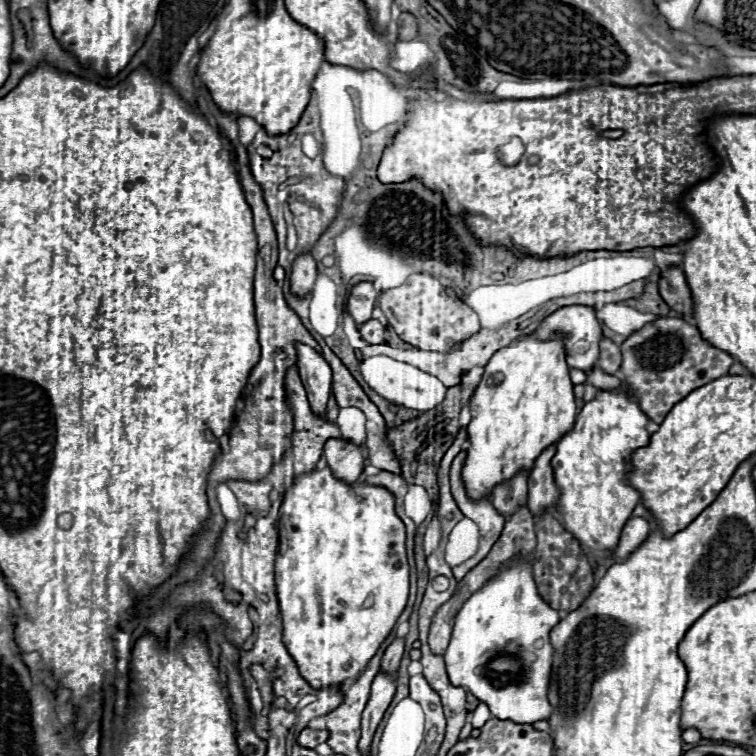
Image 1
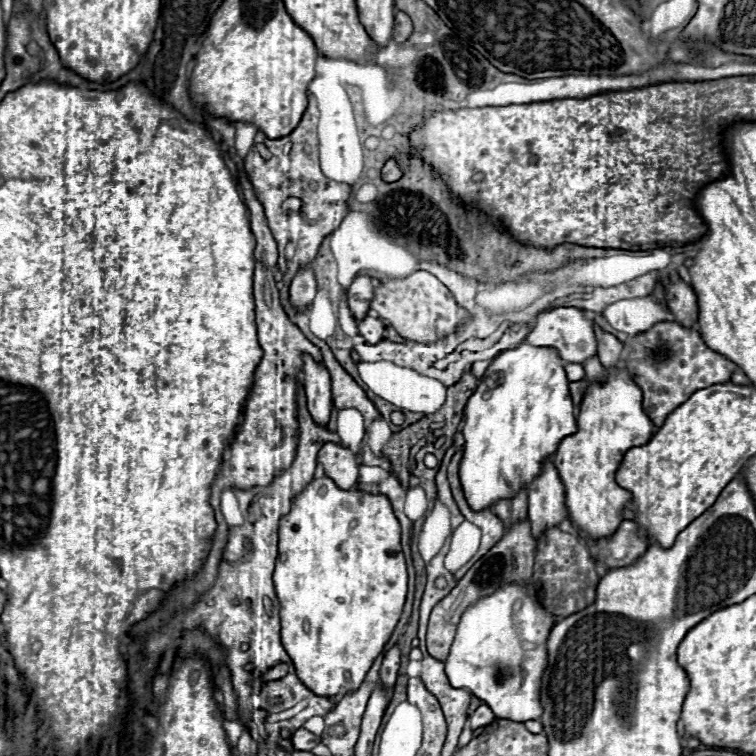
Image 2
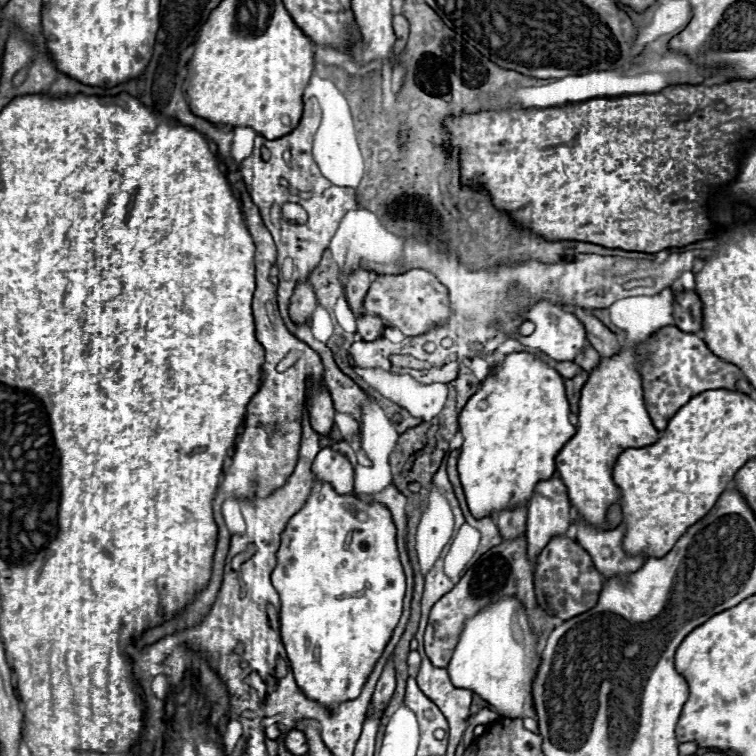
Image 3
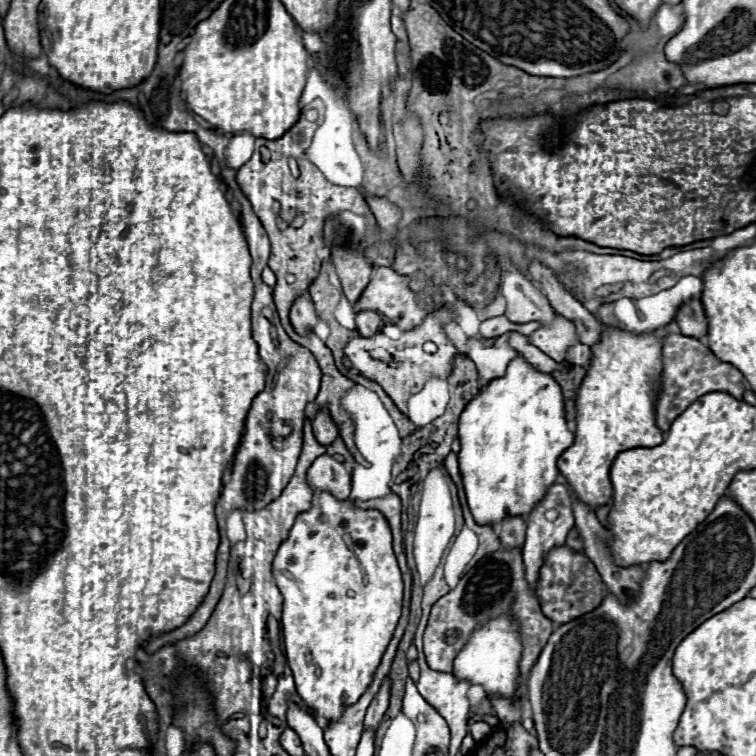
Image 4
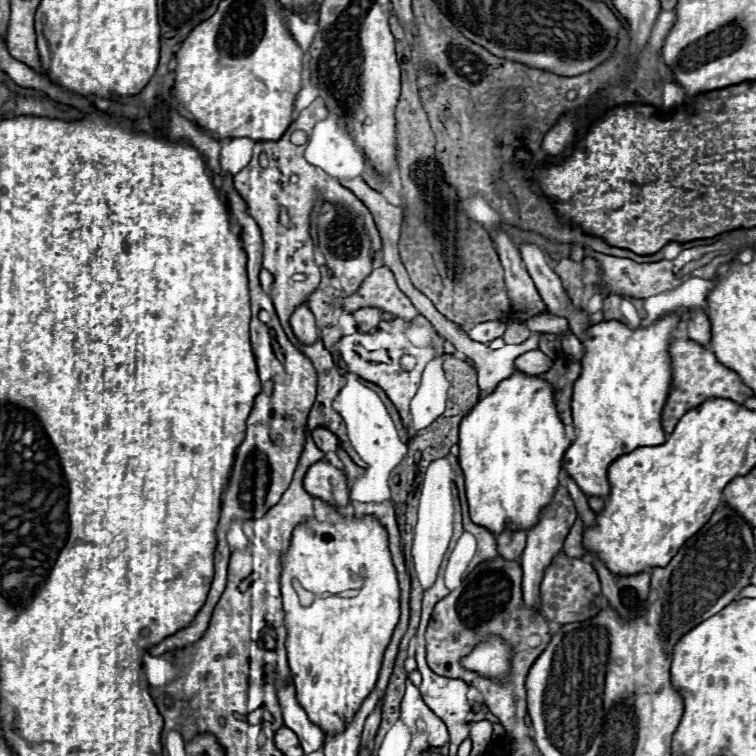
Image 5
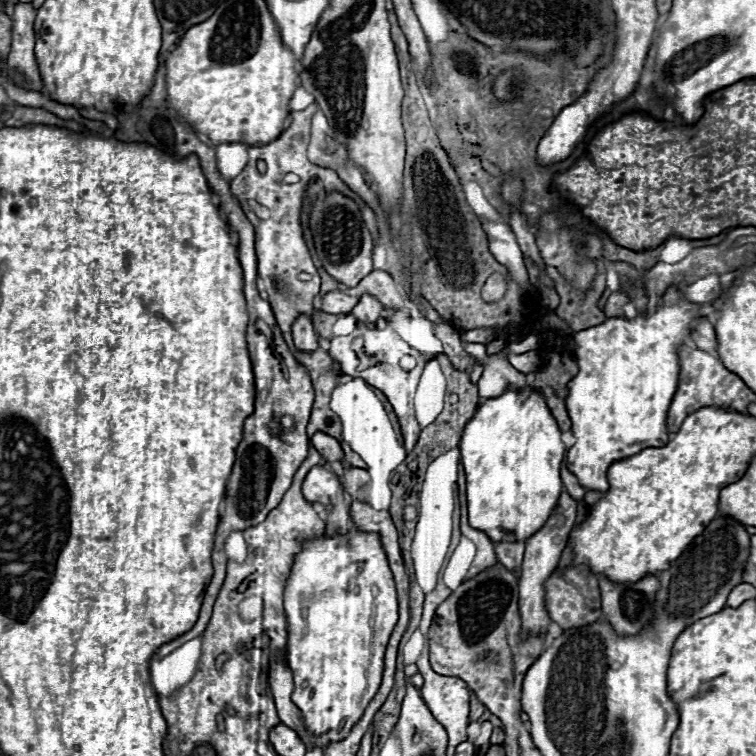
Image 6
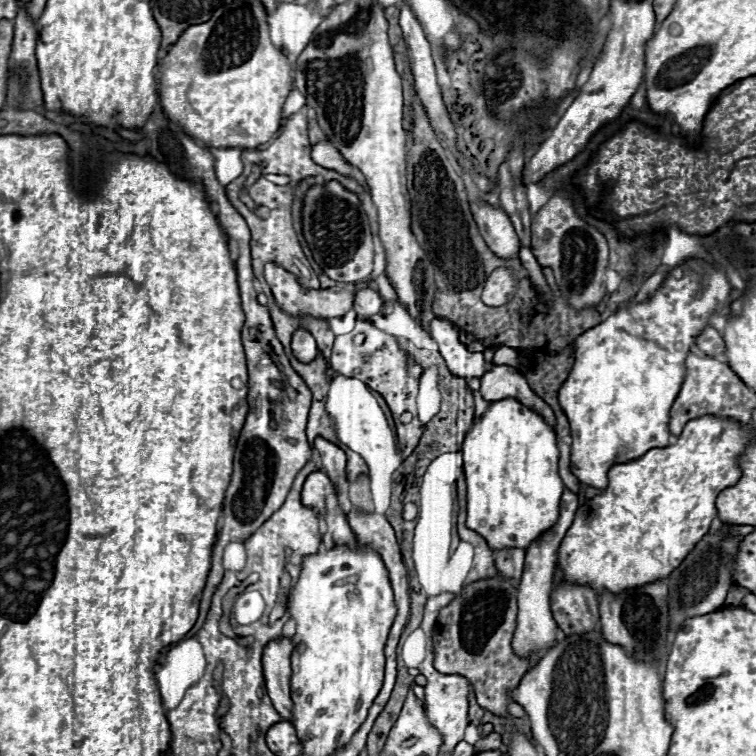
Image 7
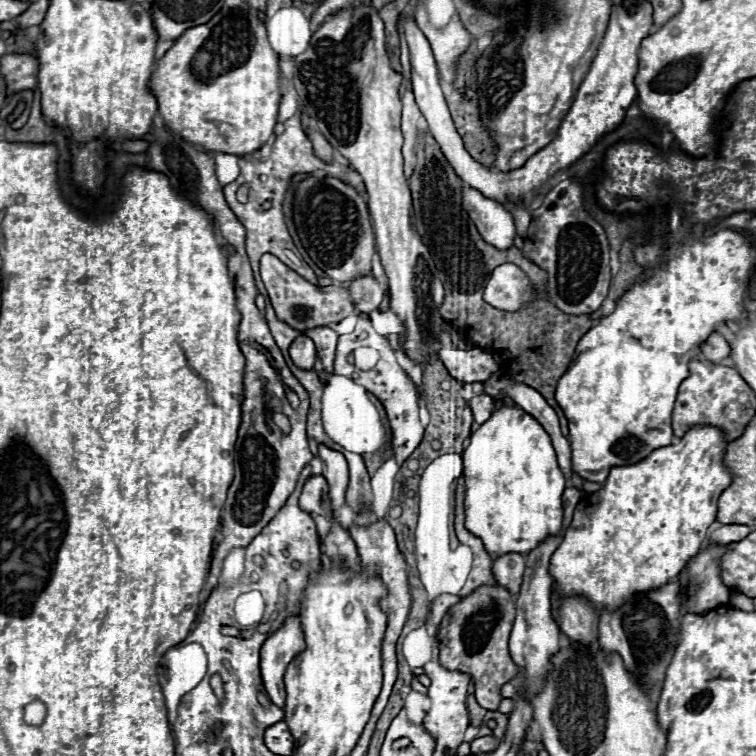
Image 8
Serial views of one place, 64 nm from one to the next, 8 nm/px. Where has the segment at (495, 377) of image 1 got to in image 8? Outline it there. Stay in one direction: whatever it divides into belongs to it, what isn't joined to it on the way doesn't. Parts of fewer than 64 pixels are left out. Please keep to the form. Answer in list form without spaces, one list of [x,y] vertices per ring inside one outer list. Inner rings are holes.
[[[500,406],[490,418],[470,434],[468,446],[464,448],[464,480],[466,480],[466,528],[480,536],[490,556],[502,556],[506,552],[526,554],[536,548],[546,536],[560,534],[562,528],[562,492],[566,480],[558,468],[556,452],[548,432],[518,406]]]

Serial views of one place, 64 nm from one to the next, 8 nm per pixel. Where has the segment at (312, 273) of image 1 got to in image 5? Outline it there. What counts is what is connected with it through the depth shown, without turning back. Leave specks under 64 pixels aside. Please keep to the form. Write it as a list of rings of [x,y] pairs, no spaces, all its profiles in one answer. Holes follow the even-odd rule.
[[[300,304],[294,314],[290,316],[290,324],[292,324],[292,330],[296,334],[296,338],[304,344],[314,344],[320,336],[316,334],[316,320],[314,320],[314,314],[310,312],[310,308],[306,304]]]

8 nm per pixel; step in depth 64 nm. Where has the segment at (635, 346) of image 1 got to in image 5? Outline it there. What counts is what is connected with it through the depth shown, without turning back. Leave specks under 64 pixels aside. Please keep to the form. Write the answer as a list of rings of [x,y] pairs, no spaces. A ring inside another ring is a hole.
[[[674,338],[670,342],[670,360],[672,360],[672,386],[666,398],[666,404],[662,408],[662,426],[664,430],[670,434],[676,426],[676,422],[694,406],[702,404],[708,398],[728,398],[734,400],[738,404],[742,404],[748,396],[752,396],[754,392],[740,380],[740,376],[726,368],[724,364],[720,364],[714,356],[714,352],[710,352],[708,348],[700,346],[694,340],[688,338]]]

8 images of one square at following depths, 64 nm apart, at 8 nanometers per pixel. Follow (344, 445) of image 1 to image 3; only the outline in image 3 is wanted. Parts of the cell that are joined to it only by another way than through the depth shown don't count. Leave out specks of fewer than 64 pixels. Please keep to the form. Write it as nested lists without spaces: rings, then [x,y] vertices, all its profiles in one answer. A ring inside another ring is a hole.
[[[326,446],[314,460],[314,476],[322,482],[330,482],[338,494],[350,494],[354,488],[354,468],[346,454]]]

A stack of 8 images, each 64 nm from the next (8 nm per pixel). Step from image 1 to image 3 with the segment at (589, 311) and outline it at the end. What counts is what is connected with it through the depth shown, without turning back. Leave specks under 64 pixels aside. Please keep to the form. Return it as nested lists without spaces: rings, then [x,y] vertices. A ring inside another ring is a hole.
[[[538,302],[536,306],[532,306],[528,310],[528,314],[524,316],[526,320],[532,320],[536,324],[536,330],[530,334],[530,336],[524,336],[524,338],[518,338],[524,346],[530,346],[530,348],[536,348],[544,354],[548,354],[550,358],[554,360],[562,360],[562,362],[574,362],[576,356],[580,352],[584,352],[586,348],[590,348],[592,344],[588,342],[586,338],[586,328],[584,324],[578,320],[578,316],[574,312],[568,312],[564,310],[562,306],[554,306],[550,302]]]

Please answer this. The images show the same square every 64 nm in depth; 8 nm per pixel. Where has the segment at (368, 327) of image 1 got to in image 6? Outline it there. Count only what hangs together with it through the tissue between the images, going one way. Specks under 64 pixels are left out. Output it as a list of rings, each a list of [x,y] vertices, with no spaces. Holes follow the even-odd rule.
[[[362,296],[360,302],[354,306],[352,314],[360,324],[370,326],[370,324],[376,324],[376,320],[380,318],[382,310],[384,310],[382,304],[374,296]]]

